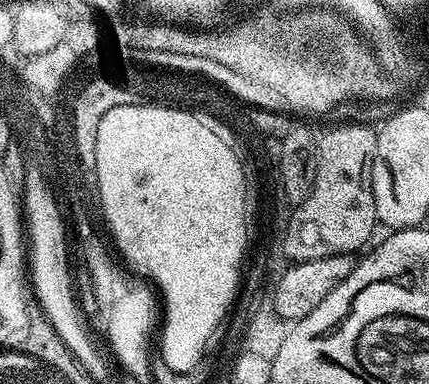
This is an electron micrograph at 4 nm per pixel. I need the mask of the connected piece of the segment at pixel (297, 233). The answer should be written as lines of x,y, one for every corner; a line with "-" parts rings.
372,125
365,126
337,126
334,130
319,133
319,153
317,159
319,164
315,166
315,189
313,189
313,197
309,197
309,202
297,211
296,218
293,219
293,225
289,228
288,241
285,242
285,250
292,258
312,258
321,254
353,254
357,249
368,240
373,234
373,229
378,229
377,213
375,212
375,196
373,195
373,185
371,184
371,172
373,171
373,153
375,152
375,144
377,143
377,130

